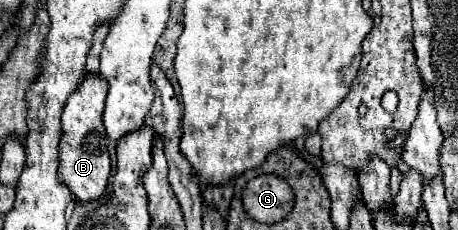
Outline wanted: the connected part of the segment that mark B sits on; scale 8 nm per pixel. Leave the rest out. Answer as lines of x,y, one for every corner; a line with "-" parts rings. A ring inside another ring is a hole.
86,75
82,85
68,99
62,113
62,139
60,139
60,167
58,177
70,189
78,203
90,203
106,193
110,177
110,155
106,147
106,131
102,125
104,99
108,83
100,75

